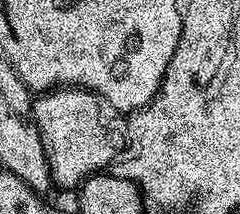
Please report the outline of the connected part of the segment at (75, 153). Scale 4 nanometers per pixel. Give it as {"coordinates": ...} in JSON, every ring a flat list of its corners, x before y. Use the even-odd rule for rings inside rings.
{"coordinates":[[59,86,41,93,33,101,32,107,34,125,38,128,38,135,42,138,42,145,48,158,50,178,57,187,59,184,60,187,71,190,81,188,87,178,109,169,106,167,114,159,117,161,127,147,127,121,117,108,107,104,95,92,73,86]]}

